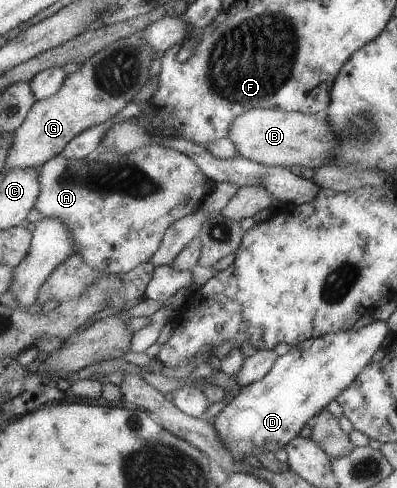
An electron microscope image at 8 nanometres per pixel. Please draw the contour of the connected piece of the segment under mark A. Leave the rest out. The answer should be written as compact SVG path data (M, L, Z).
M154 142L153 144L142 146L138 151L132 153L120 153L102 148L95 155L82 159L68 159L62 153L58 157L51 159L47 164L44 164L39 171L38 178L41 192L35 209L40 212L41 217L56 218L63 221L63 224L70 230L75 253L89 266L106 275L122 275L131 272L140 264L148 263L161 248L165 233L170 229L170 226L173 226L174 222L196 213L201 208L206 195L211 191L213 186L211 180L206 177L200 166L188 154L184 154L184 152L174 148L166 147L162 142Z

